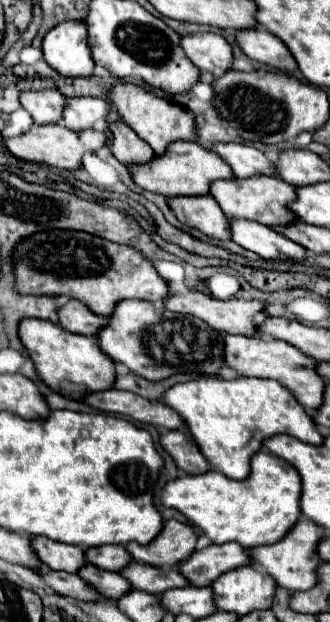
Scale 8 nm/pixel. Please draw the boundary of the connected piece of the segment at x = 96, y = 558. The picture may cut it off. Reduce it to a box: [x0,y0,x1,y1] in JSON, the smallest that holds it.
[87,546,133,572]

